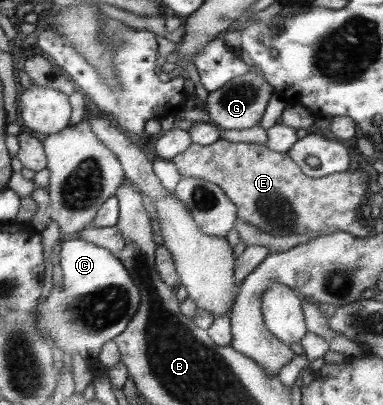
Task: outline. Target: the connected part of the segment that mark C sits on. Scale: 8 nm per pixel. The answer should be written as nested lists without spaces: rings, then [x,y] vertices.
[[[79,239],[63,241],[61,245],[60,266],[64,274],[63,288],[57,290],[52,285],[51,294],[41,302],[39,310],[39,326],[45,334],[45,338],[55,342],[62,352],[69,354],[71,358],[75,354],[80,354],[84,360],[99,358],[103,343],[109,339],[119,336],[138,313],[139,305],[142,304],[141,288],[134,282],[130,271],[126,265],[117,260],[106,247],[97,246],[95,243]]]

